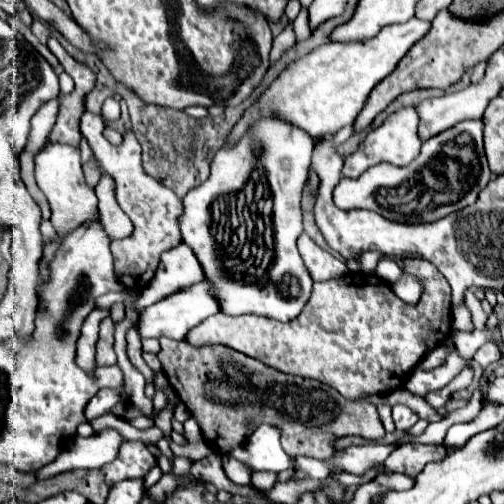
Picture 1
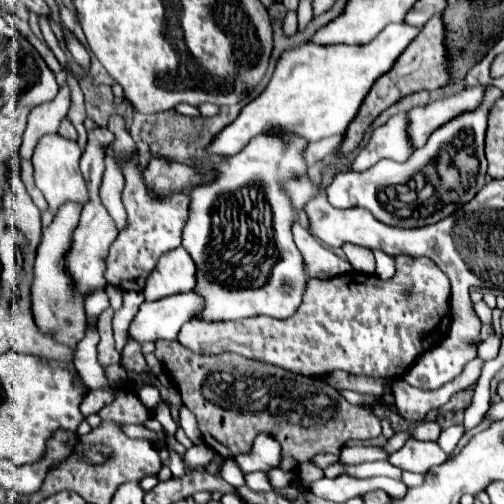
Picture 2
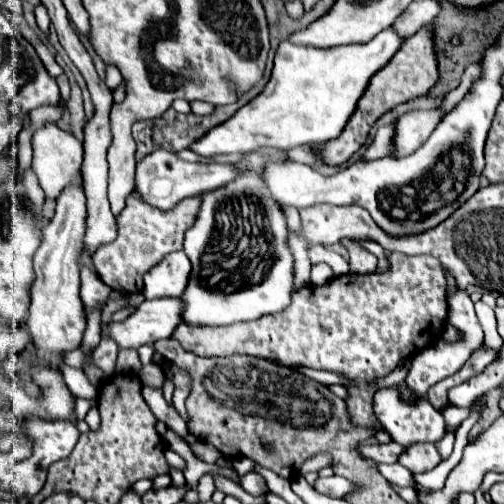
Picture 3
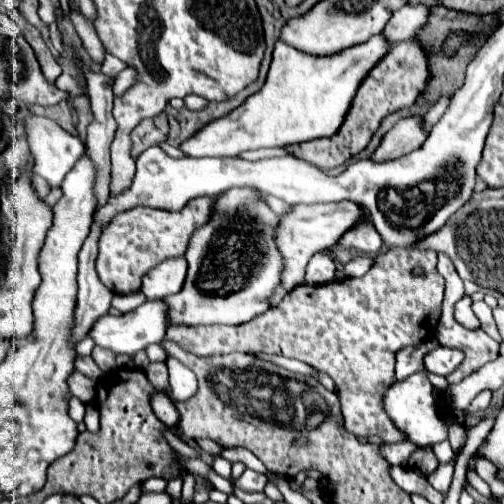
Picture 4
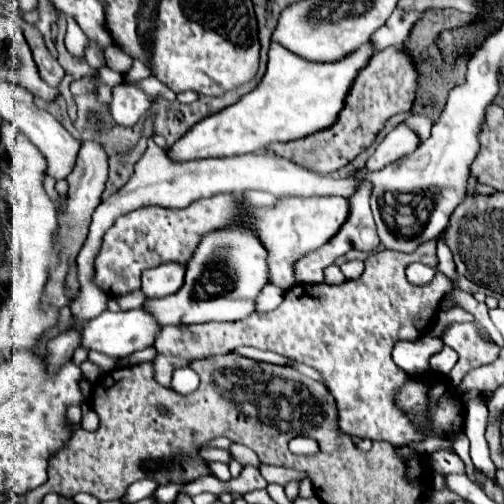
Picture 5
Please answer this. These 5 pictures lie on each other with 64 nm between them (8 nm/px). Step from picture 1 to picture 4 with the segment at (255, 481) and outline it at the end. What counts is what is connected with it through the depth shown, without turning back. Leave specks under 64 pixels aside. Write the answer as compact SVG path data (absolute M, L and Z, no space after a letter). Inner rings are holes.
M246 468L244 474L238 480L234 480L234 486L240 488L240 490L244 490L244 492L262 492L264 486L266 486L266 482L268 480L266 480L264 474L258 474L258 472Z

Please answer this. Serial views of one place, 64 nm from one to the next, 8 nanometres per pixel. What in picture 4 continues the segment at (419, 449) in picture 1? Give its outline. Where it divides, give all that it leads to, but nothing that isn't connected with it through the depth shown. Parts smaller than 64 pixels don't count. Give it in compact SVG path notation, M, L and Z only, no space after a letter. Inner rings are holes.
M420 448L410 456L408 466L420 474L430 474L438 468L438 460L430 448Z

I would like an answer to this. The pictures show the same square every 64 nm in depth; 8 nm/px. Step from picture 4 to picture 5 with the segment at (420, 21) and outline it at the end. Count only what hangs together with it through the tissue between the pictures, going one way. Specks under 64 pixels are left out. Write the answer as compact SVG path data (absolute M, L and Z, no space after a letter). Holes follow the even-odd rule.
M394 10L392 16L390 16L390 22L386 22L382 28L378 28L372 38L370 38L370 44L376 52L380 50L386 50L390 46L400 46L410 28L414 26L414 22L418 20L420 16L416 16L414 12L400 12L400 10Z

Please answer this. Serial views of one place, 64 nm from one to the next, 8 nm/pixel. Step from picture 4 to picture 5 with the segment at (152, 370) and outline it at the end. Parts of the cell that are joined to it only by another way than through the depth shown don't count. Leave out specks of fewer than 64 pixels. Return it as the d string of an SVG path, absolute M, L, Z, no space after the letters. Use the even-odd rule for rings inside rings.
M424 242L412 254L392 250L372 252L364 262L364 274L338 286L294 284L284 292L282 304L266 314L254 312L236 322L162 326L154 342L156 380L162 386L170 386L174 370L188 366L196 358L228 354L236 346L254 346L318 370L324 378L324 386L336 400L338 426L350 436L388 440L396 446L428 438L452 440L464 432L464 402L458 388L452 388L446 376L442 380L442 374L436 374L428 382L428 430L420 430L396 404L396 396L410 380L410 374L394 364L390 352L398 340L420 338L432 326L444 294L454 288L454 282L440 270L436 270L432 282L426 286L408 284L404 270L412 262L422 262L436 270L436 242Z

